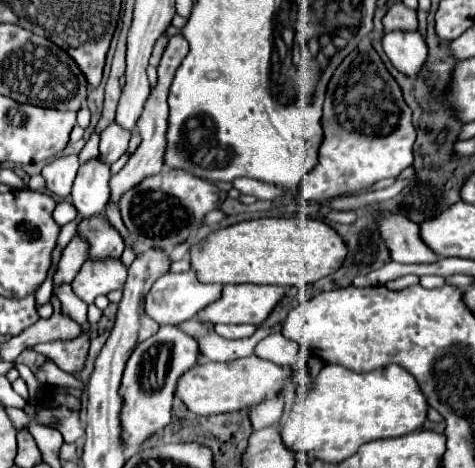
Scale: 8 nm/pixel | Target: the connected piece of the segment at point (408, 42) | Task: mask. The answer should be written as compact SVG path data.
M390 32L384 36L384 52L398 72L416 78L426 62L428 46L420 32Z

